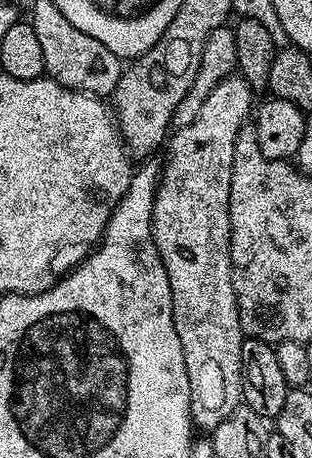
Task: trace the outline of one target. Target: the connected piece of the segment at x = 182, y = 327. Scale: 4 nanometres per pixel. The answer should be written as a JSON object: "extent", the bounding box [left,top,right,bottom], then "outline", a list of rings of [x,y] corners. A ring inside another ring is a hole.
{"extent":[150,75,256,431],"outline":[[[241,75],[226,77],[220,83],[216,83],[216,87],[212,87],[212,95],[208,95],[208,99],[204,99],[204,107],[200,107],[196,119],[192,119],[192,123],[173,130],[172,136],[168,141],[170,154],[167,155],[166,162],[164,160],[161,162],[158,190],[154,196],[154,206],[152,207],[152,227],[150,230],[156,243],[156,251],[164,263],[164,271],[168,271],[170,290],[172,291],[174,326],[176,327],[176,335],[180,335],[180,343],[184,351],[184,367],[188,371],[190,420],[197,428],[199,425],[202,428],[199,430],[202,431],[212,431],[216,427],[220,427],[220,423],[224,423],[224,419],[228,419],[228,415],[232,415],[232,411],[236,411],[243,404],[242,342],[244,334],[242,324],[238,318],[238,304],[236,303],[236,295],[232,287],[232,271],[230,270],[230,184],[232,183],[232,163],[234,162],[236,139],[238,138],[238,133],[251,120],[252,106],[255,104],[254,97],[256,97],[255,90],[251,89],[248,82]]]}

